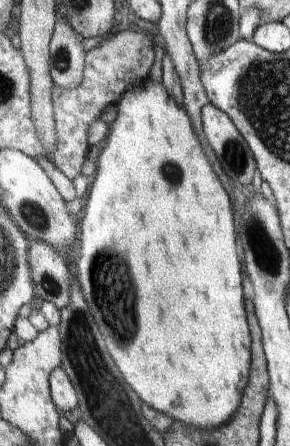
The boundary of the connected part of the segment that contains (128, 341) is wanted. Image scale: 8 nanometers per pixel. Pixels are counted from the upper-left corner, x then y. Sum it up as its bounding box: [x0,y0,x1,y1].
[75,80,251,430]

